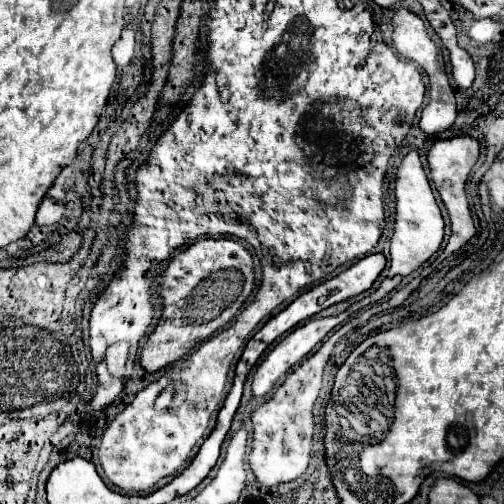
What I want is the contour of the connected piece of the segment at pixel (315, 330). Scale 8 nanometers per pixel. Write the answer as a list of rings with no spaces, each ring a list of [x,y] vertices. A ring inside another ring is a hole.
[[[346,312],[338,314],[338,316],[332,316],[332,318],[316,318],[316,320],[308,320],[304,326],[298,326],[294,332],[290,332],[266,358],[264,362],[258,366],[258,370],[254,372],[254,378],[252,378],[252,392],[256,398],[266,398],[274,388],[276,384],[286,376],[288,370],[292,370],[296,364],[300,364],[316,344],[320,344],[324,340],[324,336],[334,330],[336,326],[340,326],[342,322],[346,322]]]

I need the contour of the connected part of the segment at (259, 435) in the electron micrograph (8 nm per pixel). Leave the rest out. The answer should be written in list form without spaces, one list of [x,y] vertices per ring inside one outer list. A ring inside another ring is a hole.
[[[342,326],[338,331],[326,341],[318,352],[314,352],[302,366],[298,366],[286,380],[284,384],[274,392],[274,396],[254,408],[252,412],[252,452],[250,452],[250,468],[256,474],[256,480],[264,486],[278,486],[284,482],[292,482],[298,476],[302,476],[308,468],[310,454],[312,454],[312,442],[314,442],[314,414],[312,408],[320,396],[322,388],[322,376],[326,362],[335,345],[348,332]]]

